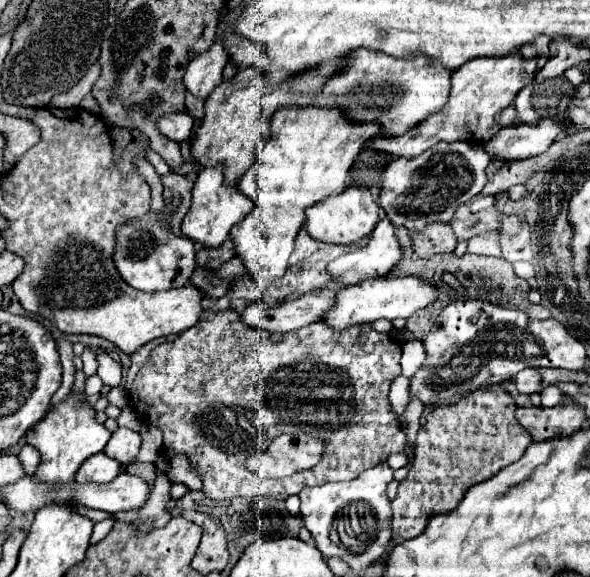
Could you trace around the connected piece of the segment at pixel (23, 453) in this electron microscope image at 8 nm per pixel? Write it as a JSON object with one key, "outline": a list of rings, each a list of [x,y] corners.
{"outline":[[[26,444],[26,446],[20,450],[18,458],[20,458],[20,462],[22,462],[22,466],[26,468],[26,472],[28,472],[28,474],[32,474],[32,472],[36,470],[36,464],[41,460],[38,450],[36,450],[36,448],[32,448],[30,444]]]}

